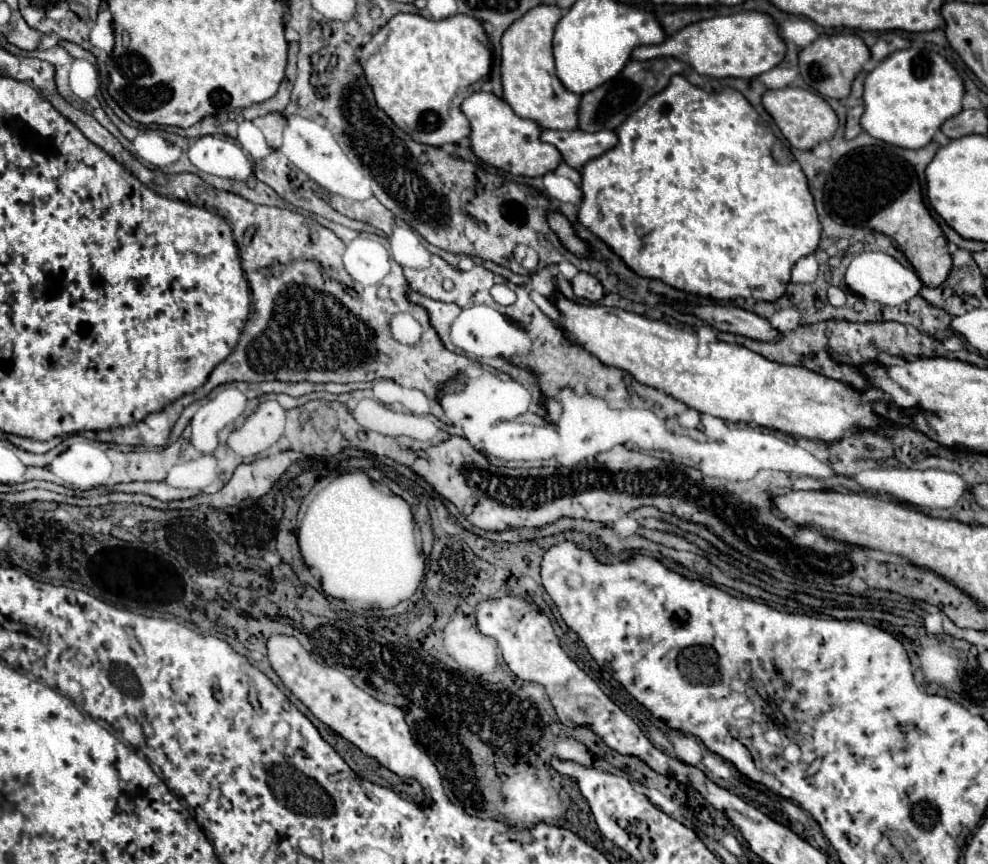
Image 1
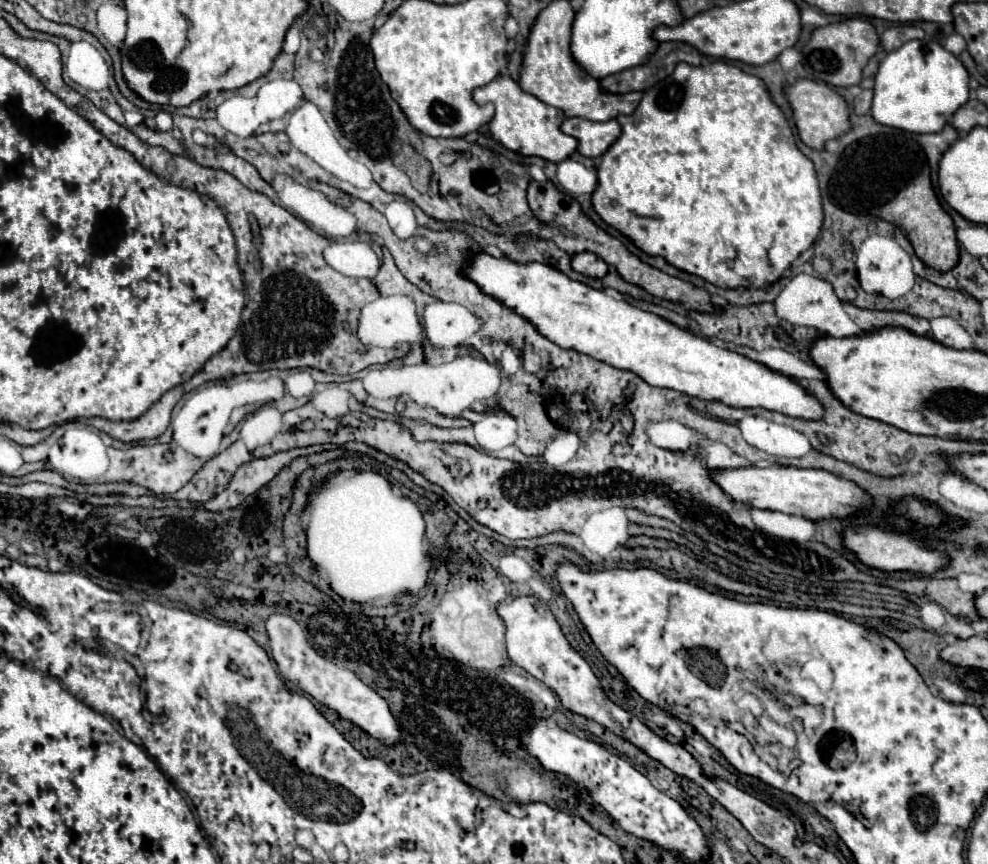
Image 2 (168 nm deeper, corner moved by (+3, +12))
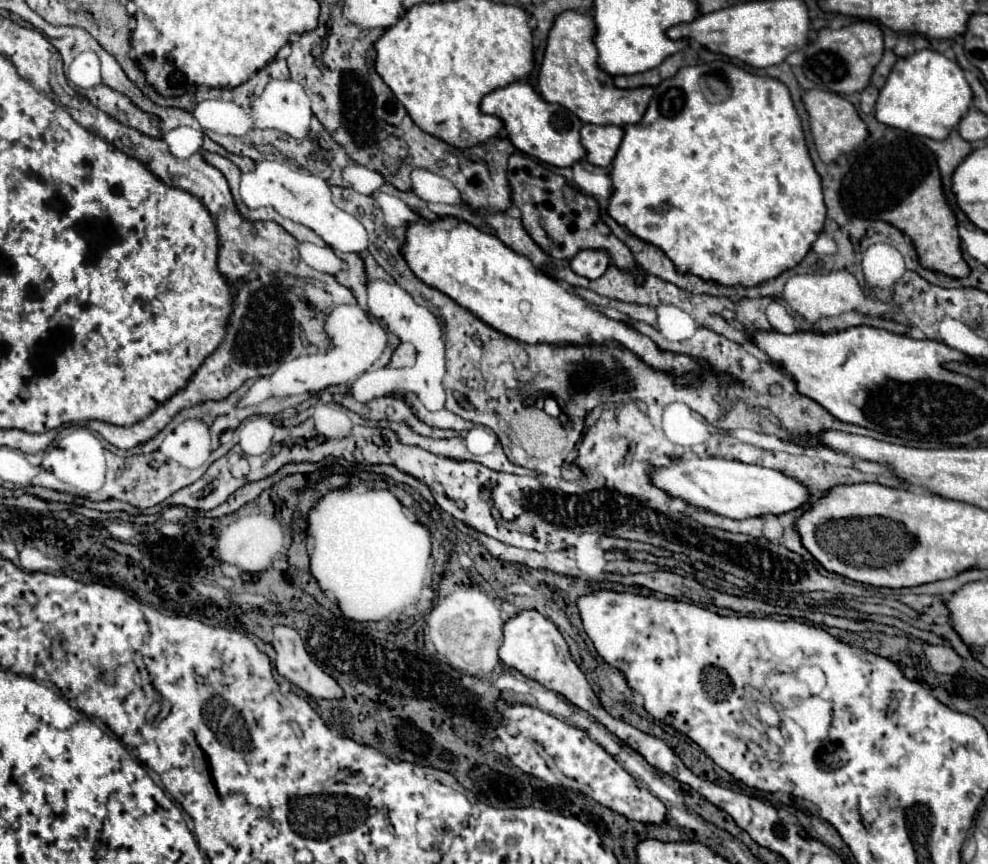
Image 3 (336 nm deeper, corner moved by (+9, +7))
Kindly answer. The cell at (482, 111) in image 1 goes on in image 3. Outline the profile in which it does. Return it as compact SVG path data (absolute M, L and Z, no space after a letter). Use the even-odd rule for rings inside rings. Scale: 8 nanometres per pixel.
M513 82L509 86L489 92L481 100L481 112L497 116L503 122L503 128L507 130L511 144L519 152L533 156L545 164L563 168L579 162L585 156L585 148L581 146L579 140L581 120L573 116L567 108L541 100L539 94L525 82ZM553 114L555 114L555 124L553 124Z

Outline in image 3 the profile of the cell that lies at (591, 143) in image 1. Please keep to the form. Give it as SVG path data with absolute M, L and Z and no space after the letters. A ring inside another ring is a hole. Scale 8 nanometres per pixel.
M581 126L581 144L587 150L587 162L593 166L609 166L623 138L623 128L619 126Z

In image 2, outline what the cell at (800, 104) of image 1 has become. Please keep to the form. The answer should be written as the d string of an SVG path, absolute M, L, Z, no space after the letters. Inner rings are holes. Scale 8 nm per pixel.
M799 79L787 89L787 99L795 111L795 125L799 129L799 137L805 145L811 149L823 151L825 141L837 139L845 135L851 129L849 123L849 107L847 101L827 83L821 81L811 81L811 79Z

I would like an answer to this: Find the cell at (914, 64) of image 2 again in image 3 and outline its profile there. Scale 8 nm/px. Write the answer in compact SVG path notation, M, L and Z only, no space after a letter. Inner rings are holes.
M919 50L905 58L899 58L893 64L885 86L879 92L875 118L891 128L899 128L909 134L945 140L967 112L971 98L971 88L957 62L945 58L935 50Z

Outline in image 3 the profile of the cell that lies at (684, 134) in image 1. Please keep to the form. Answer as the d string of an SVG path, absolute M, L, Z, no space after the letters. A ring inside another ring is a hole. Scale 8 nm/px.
M707 64L685 66L683 70L679 70L679 74L675 74L669 80L663 80L655 88L655 94L653 94L641 122L623 126L625 136L621 140L617 156L611 162L613 194L611 194L609 204L607 204L607 214L615 222L619 222L627 230L631 230L631 234L635 234L637 238L643 238L643 242L651 242L653 246L659 246L671 258L671 262L675 264L677 270L695 274L703 280L711 280L711 282L721 284L721 286L757 286L761 282L777 278L781 272L797 266L805 258L805 254L811 250L811 244L815 242L815 238L823 230L827 208L823 202L821 178L815 172L815 166L807 154L801 120L793 108L787 86L781 84L779 80L773 80L767 76L749 74L749 72L745 72L733 64L723 64L719 68L723 70L723 76L725 76L727 86L729 86L729 96L725 100L709 102L707 96L703 96L703 88L701 88L699 80L703 74L707 74L711 70L711 66L707 66Z

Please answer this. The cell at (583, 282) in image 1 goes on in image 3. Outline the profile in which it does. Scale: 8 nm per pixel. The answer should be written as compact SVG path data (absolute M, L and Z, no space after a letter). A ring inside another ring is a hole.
M581 250L571 260L571 270L589 280L597 280L599 276L603 276L607 266L609 266L609 256L607 252L601 250Z

